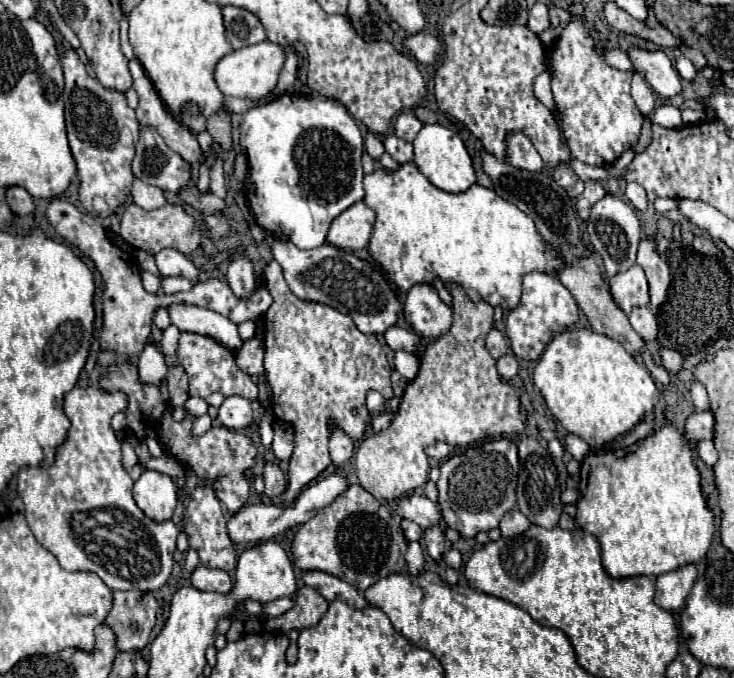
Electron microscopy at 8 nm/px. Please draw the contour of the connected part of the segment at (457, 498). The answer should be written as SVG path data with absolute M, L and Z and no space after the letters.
M509 438L487 440L479 446L467 448L461 454L451 456L441 466L441 478L437 482L439 508L449 528L457 530L463 538L473 538L477 532L489 532L499 526L505 512L515 508L515 488L519 474L517 444Z

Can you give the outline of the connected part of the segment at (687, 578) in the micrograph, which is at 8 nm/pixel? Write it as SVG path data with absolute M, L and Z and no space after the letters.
M685 564L677 570L657 576L655 604L669 612L681 610L685 606L685 600L691 592L693 584L695 584L695 578L697 578L695 564Z

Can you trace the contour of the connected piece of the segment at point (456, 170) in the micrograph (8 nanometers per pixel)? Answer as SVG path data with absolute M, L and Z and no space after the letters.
M425 124L419 130L413 146L415 146L413 162L429 178L429 182L435 184L437 188L457 194L457 192L465 192L469 186L475 184L475 170L471 164L471 156L467 152L463 140L449 128L445 128L441 124Z

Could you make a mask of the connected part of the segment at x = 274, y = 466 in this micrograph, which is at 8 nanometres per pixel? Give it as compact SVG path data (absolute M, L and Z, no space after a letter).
M267 462L263 466L263 480L265 480L265 494L267 496L277 496L287 488L285 472L277 462Z

